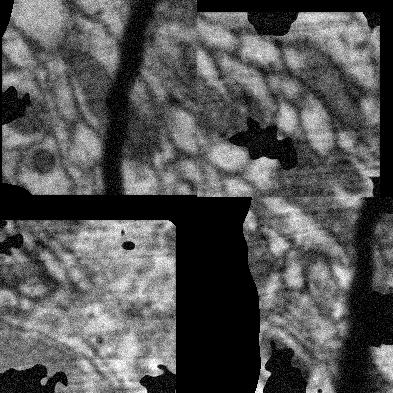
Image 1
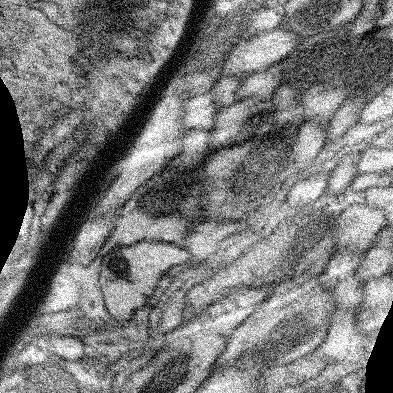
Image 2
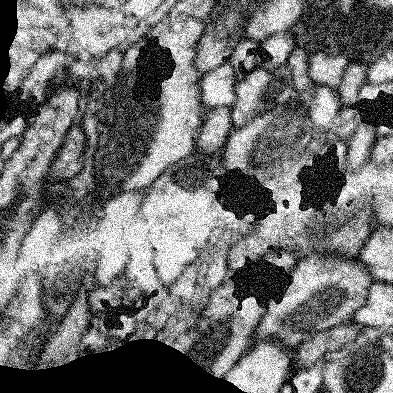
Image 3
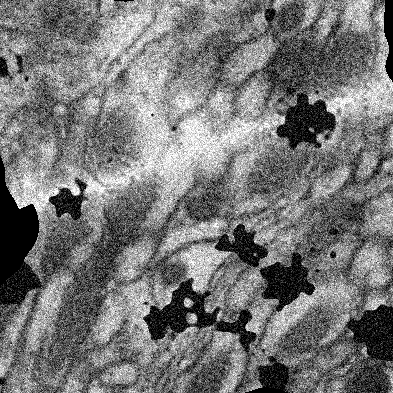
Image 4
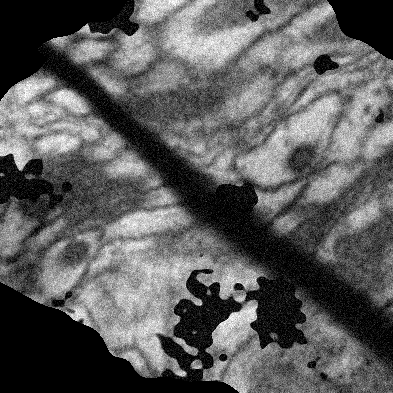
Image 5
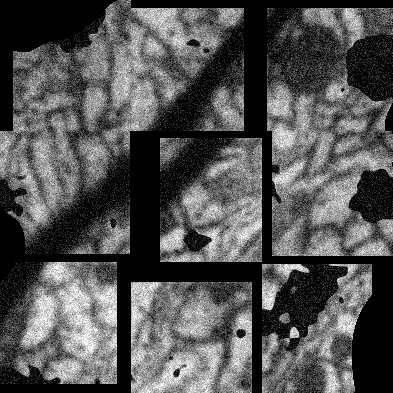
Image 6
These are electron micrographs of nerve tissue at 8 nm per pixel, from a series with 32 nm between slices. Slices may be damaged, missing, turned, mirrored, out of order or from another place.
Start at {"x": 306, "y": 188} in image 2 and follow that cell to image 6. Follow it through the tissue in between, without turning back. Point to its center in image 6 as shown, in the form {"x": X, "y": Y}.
{"x": 283, "y": 180}

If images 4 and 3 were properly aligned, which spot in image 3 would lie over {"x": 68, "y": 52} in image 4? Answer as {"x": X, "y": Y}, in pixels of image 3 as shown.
{"x": 99, "y": 2}

